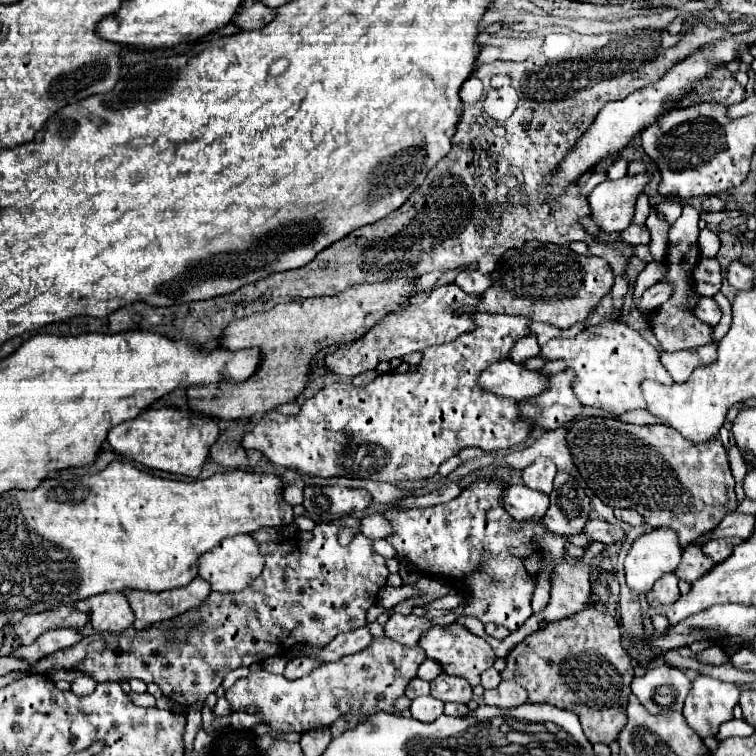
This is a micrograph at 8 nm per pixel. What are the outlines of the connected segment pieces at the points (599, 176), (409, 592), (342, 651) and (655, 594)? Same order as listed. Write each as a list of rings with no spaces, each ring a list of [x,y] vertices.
[[[593,172],[581,186],[582,195],[587,196],[594,187],[607,179],[607,174],[601,172]]]
[[[402,585],[402,587],[384,587],[382,591],[380,591],[380,597],[378,597],[378,603],[384,607],[384,609],[392,609],[394,605],[398,605],[400,601],[404,601],[404,599],[410,599],[410,597],[414,597],[414,595],[418,595],[420,591],[416,589],[416,587],[406,587],[406,585]]]
[[[360,627],[356,631],[336,635],[332,643],[328,643],[322,649],[312,649],[306,657],[318,659],[318,661],[336,661],[346,655],[362,651],[366,645],[370,645],[370,641],[372,641],[372,635],[370,635],[368,627]]]
[[[670,573],[654,583],[654,587],[646,595],[646,599],[648,599],[650,607],[656,607],[656,605],[672,605],[672,601],[676,601],[678,595],[680,595],[678,577],[674,573]]]

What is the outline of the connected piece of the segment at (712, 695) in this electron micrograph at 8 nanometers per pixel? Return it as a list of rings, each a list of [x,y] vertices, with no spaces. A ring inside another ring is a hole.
[[[698,675],[684,701],[682,715],[686,723],[702,737],[716,737],[718,727],[730,721],[732,709],[738,705],[740,689],[708,675]]]

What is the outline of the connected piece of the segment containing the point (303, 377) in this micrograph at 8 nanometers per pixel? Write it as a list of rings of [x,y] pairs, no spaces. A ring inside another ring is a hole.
[[[414,277],[384,283],[352,285],[334,297],[314,297],[282,303],[270,311],[254,313],[250,317],[232,321],[226,329],[222,343],[232,351],[260,347],[260,369],[254,373],[254,377],[250,377],[244,383],[214,383],[204,387],[190,387],[186,391],[186,407],[194,413],[214,415],[222,419],[256,419],[264,415],[268,409],[294,401],[306,389],[310,369],[318,351],[330,345],[342,345],[364,337],[380,319],[400,309],[402,303],[416,293],[414,285]]]

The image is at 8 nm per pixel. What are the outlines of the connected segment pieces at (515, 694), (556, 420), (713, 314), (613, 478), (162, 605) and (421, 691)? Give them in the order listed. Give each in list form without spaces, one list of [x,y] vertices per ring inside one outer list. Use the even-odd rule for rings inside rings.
[[[502,681],[496,689],[484,691],[484,703],[486,705],[498,705],[498,707],[514,707],[526,701],[526,689],[518,685],[516,681]]]
[[[566,369],[562,373],[556,373],[550,377],[552,387],[534,397],[532,401],[520,403],[522,417],[530,419],[536,427],[556,429],[564,423],[574,421],[582,413],[582,403],[576,399],[576,393],[572,389],[574,385],[574,371]]]
[[[702,297],[700,303],[698,303],[696,309],[694,309],[694,315],[696,315],[700,321],[708,323],[708,325],[716,325],[716,323],[720,321],[720,317],[722,317],[720,307],[716,305],[716,301],[714,301],[712,297]]]
[[[586,417],[574,421],[566,439],[580,475],[606,505],[636,509],[650,527],[676,529],[682,547],[688,547],[704,533],[716,529],[724,515],[736,511],[738,507],[728,455],[722,441],[718,439],[692,443],[684,439],[676,429],[668,429],[666,425],[638,427],[608,417]]]
[[[196,577],[186,587],[160,591],[160,593],[148,593],[148,591],[136,591],[136,589],[124,591],[136,615],[136,621],[134,621],[136,629],[144,629],[156,621],[164,621],[168,617],[186,613],[188,609],[200,605],[200,601],[208,597],[208,593],[210,593],[210,585],[202,577]]]
[[[412,679],[406,687],[406,697],[408,699],[416,699],[416,697],[422,697],[422,695],[430,695],[430,683],[422,681],[422,679]]]

